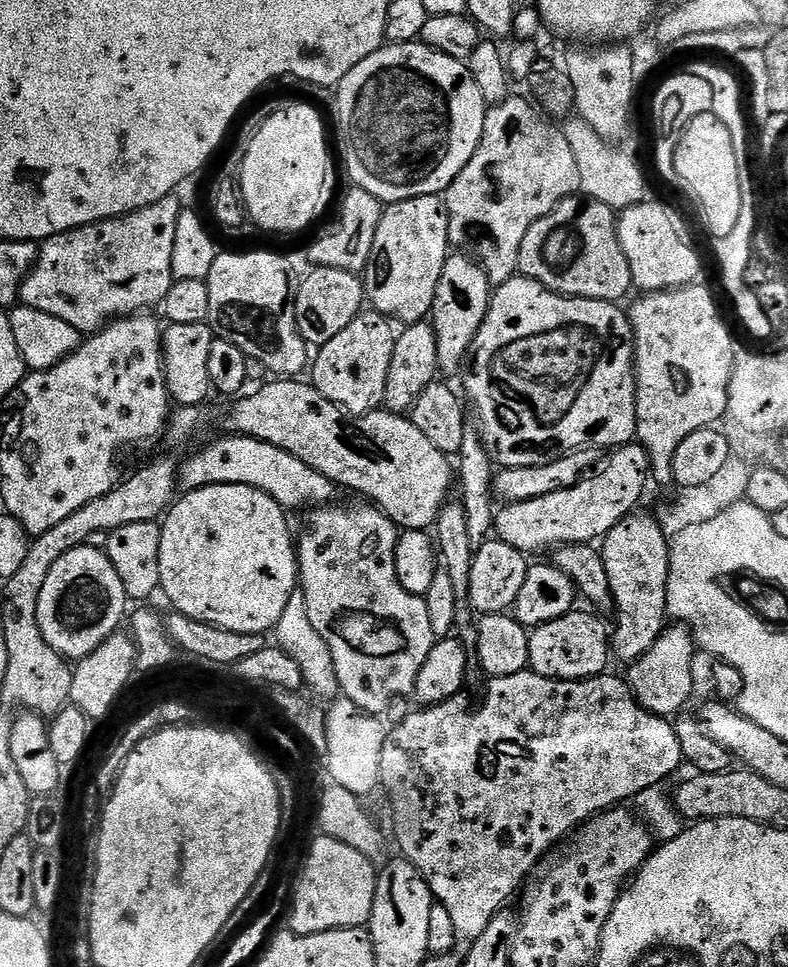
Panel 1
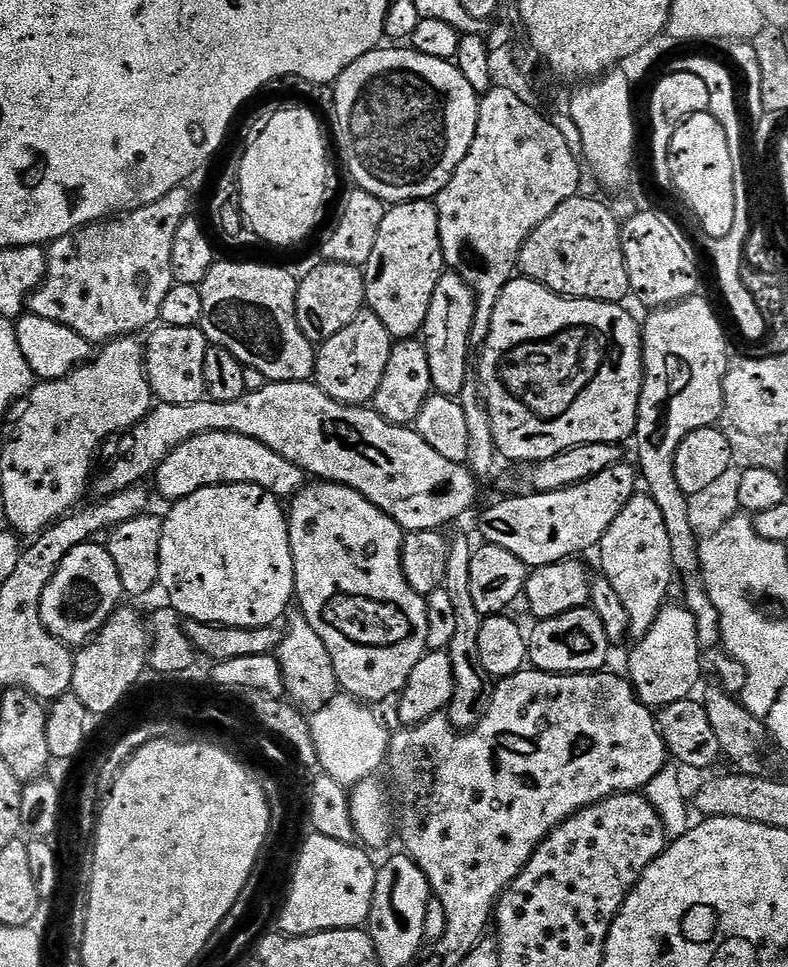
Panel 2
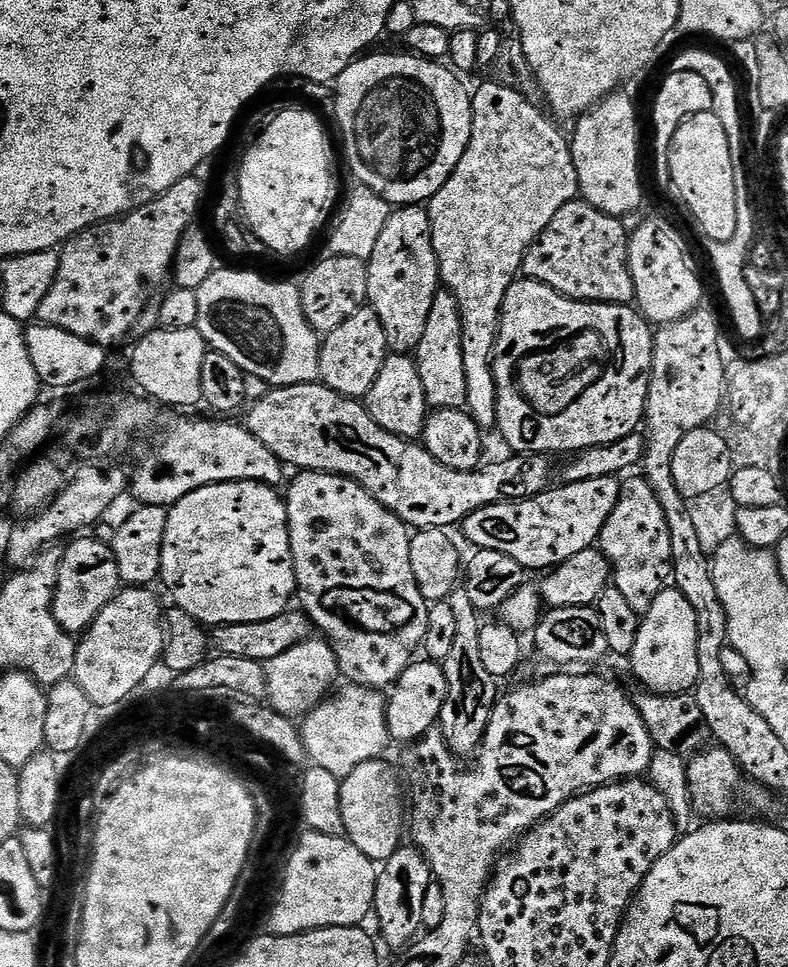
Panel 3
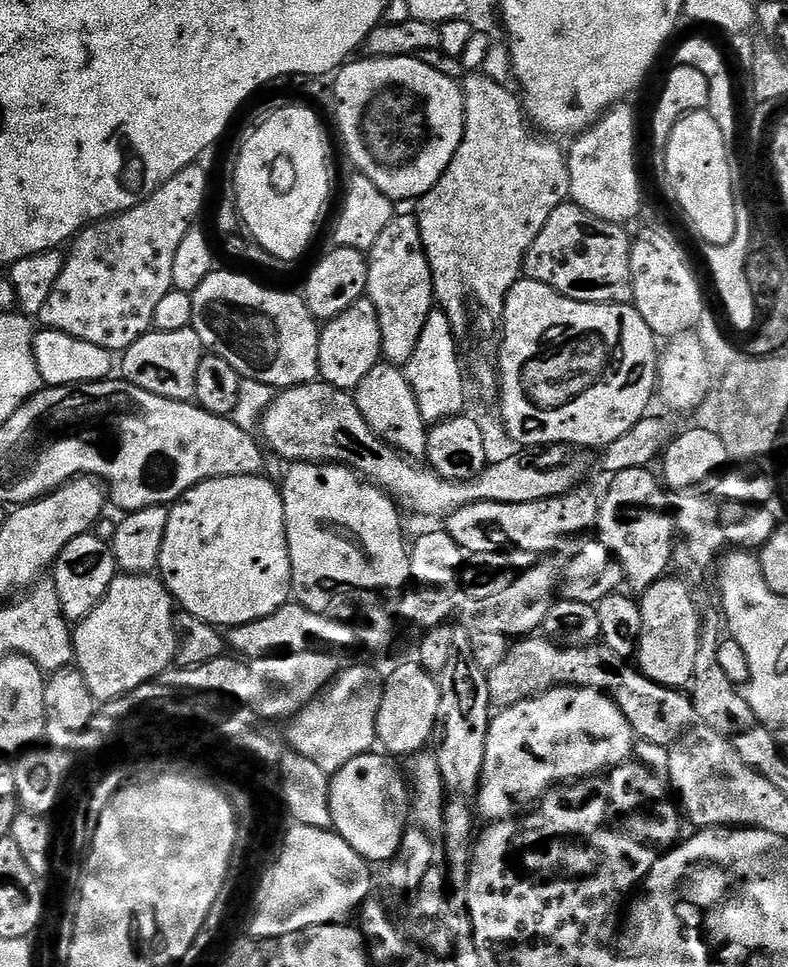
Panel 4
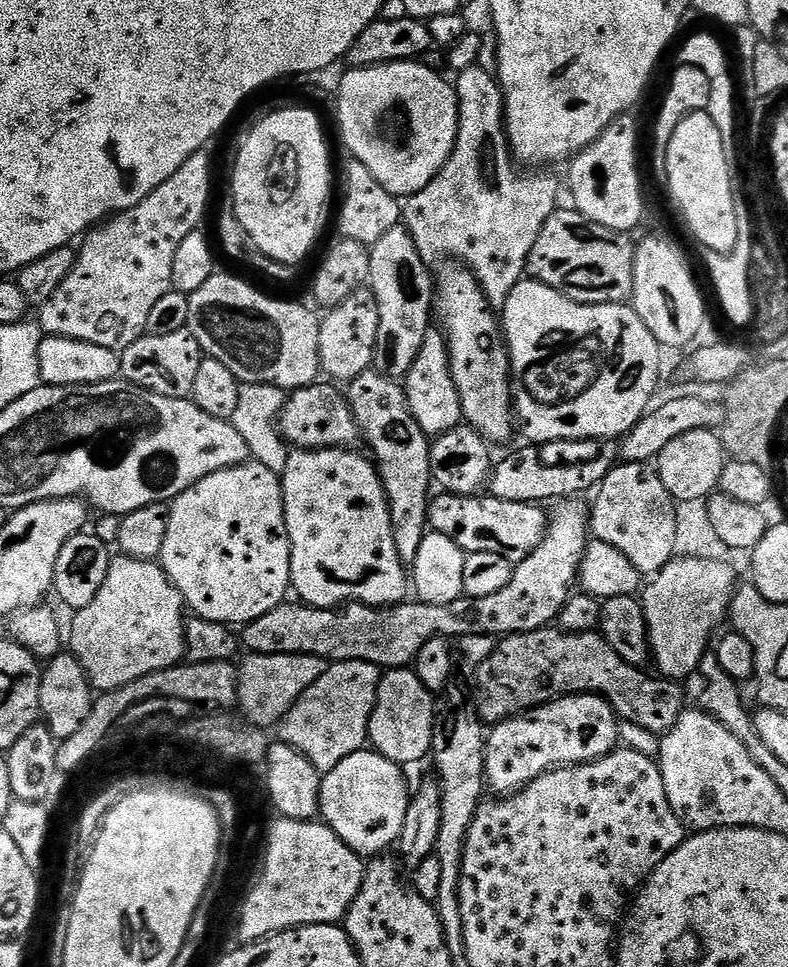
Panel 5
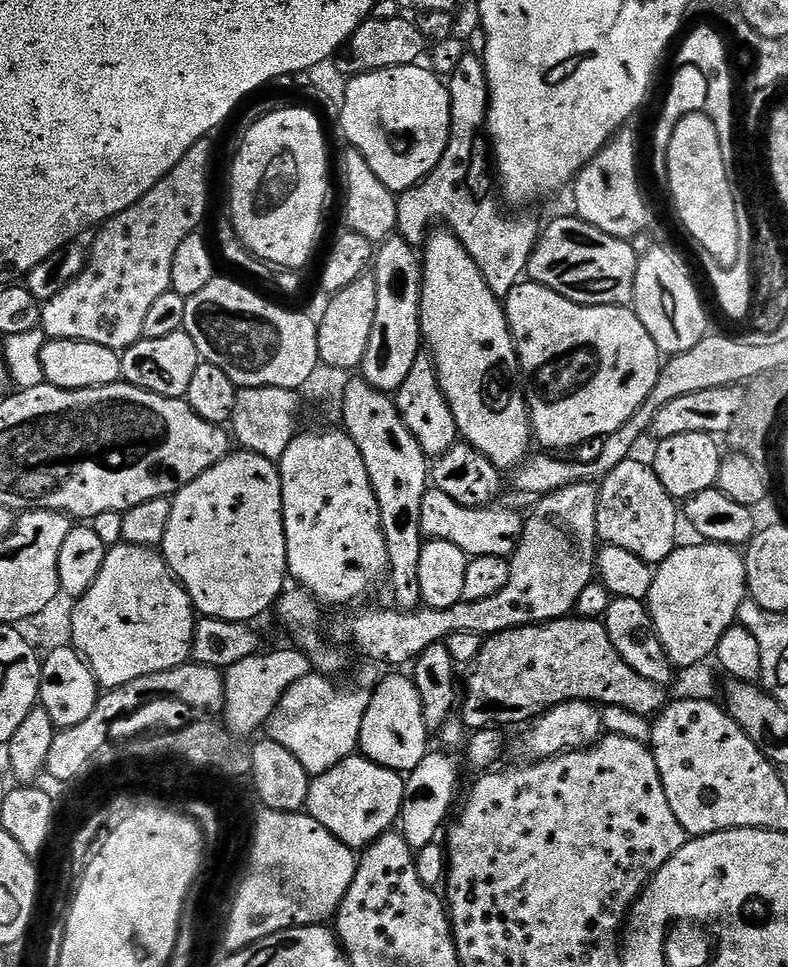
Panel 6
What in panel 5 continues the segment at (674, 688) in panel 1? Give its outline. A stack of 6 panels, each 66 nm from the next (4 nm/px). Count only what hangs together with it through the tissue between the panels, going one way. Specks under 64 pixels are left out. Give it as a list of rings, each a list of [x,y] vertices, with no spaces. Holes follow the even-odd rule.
[[[681,555],[647,581],[642,605],[648,624],[648,647],[651,659],[654,662],[656,659],[655,671],[661,677],[680,682],[683,676],[691,672],[693,675],[699,669],[705,652],[713,643],[712,631],[723,620],[725,623],[729,615],[737,587],[738,577],[726,562]]]

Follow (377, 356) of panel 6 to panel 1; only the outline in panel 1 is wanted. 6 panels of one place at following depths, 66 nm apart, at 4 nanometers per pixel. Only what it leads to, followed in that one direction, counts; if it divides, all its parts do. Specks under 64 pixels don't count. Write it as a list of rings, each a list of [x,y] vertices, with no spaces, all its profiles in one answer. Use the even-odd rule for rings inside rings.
[[[419,196],[389,203],[381,211],[378,234],[374,234],[374,250],[370,250],[370,262],[362,273],[367,303],[381,316],[396,322],[401,320],[404,326],[427,321],[432,311],[434,290],[438,290],[438,278],[442,278],[442,266],[446,266],[449,255],[448,215],[440,196]]]

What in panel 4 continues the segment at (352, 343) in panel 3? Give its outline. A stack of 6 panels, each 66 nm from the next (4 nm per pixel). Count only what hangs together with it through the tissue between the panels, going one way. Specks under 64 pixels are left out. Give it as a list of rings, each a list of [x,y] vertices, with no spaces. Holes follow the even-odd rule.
[[[367,298],[354,302],[350,310],[338,314],[338,318],[327,321],[321,327],[318,342],[319,379],[323,383],[354,390],[374,366],[381,363],[382,326],[378,326],[378,310],[374,302]]]

